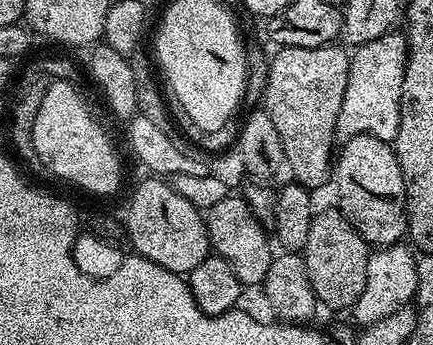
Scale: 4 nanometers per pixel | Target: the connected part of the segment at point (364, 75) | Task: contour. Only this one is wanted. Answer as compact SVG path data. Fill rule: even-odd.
M398 30L385 32L367 44L359 44L349 53L347 89L340 106L337 135L342 138L368 134L392 142L398 137L402 113L402 87L406 73L408 40Z

